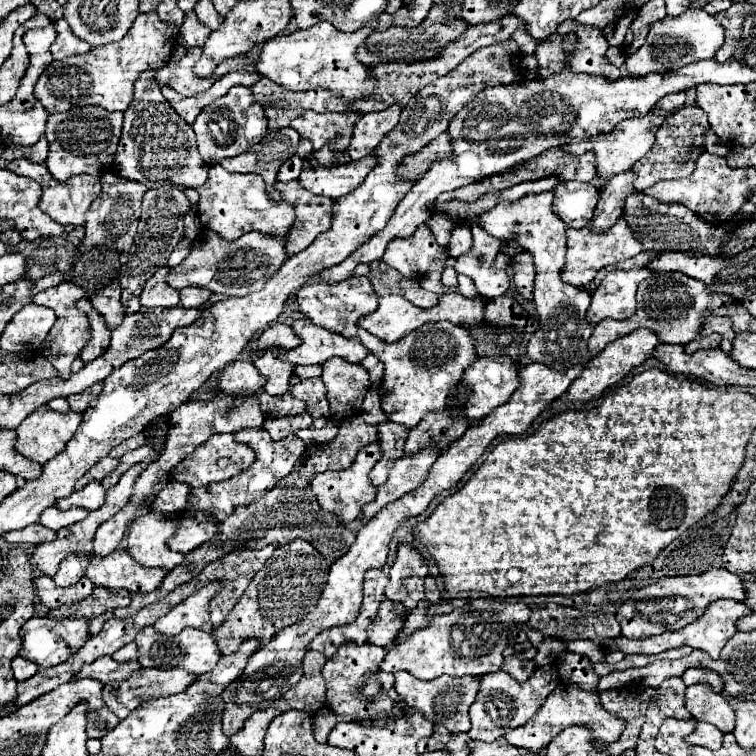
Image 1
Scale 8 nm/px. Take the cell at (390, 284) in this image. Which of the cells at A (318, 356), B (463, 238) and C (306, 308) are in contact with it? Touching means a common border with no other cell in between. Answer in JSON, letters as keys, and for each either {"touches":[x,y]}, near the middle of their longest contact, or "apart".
{"A":"apart","B":"apart","C":{"touches":[372,286]}}

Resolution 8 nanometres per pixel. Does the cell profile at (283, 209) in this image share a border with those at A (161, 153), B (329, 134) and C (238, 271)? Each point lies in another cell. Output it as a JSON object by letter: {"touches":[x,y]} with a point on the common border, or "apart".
{"A":{"touches":[206,179]},"B":"apart","C":{"touches":[243,234]}}

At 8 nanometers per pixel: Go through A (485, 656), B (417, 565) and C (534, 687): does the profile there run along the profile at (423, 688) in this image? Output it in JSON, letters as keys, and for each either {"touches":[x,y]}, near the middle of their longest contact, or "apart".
{"A":{"touches":[436,677]},"B":"apart","C":{"touches":[471,704]}}

